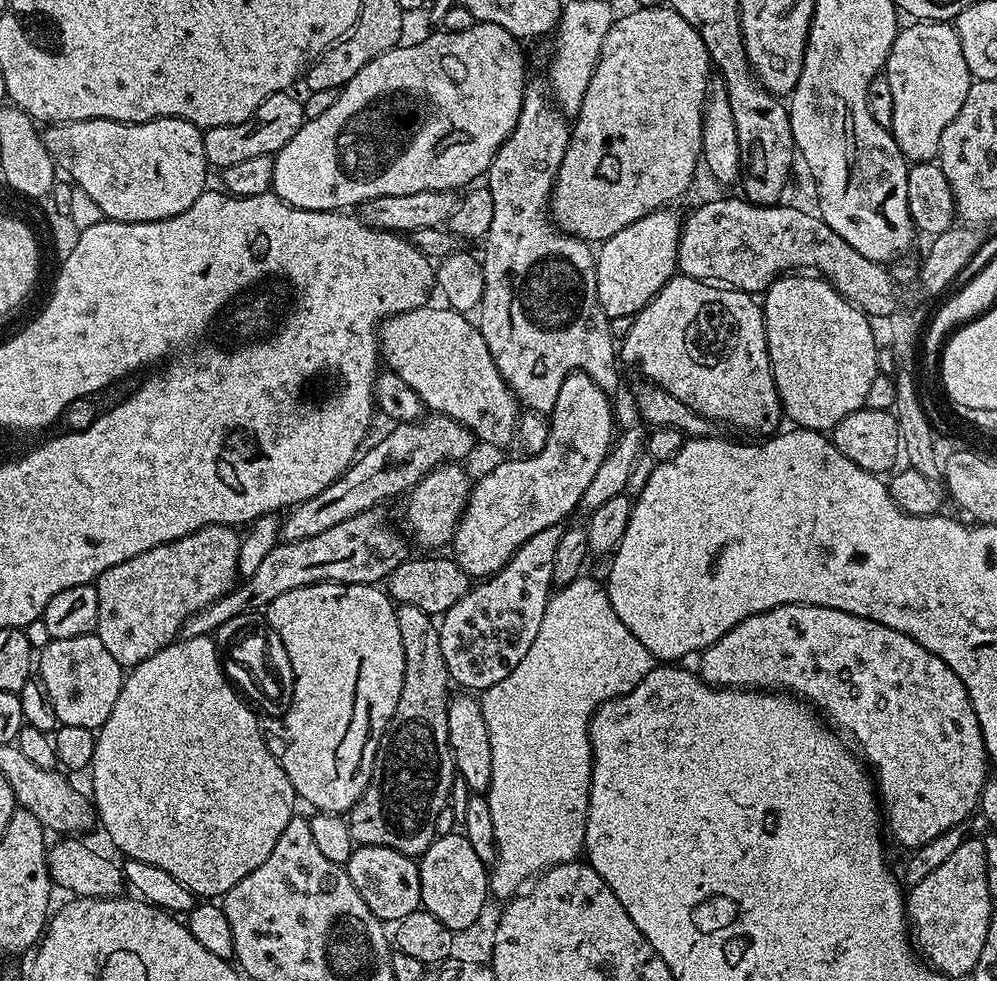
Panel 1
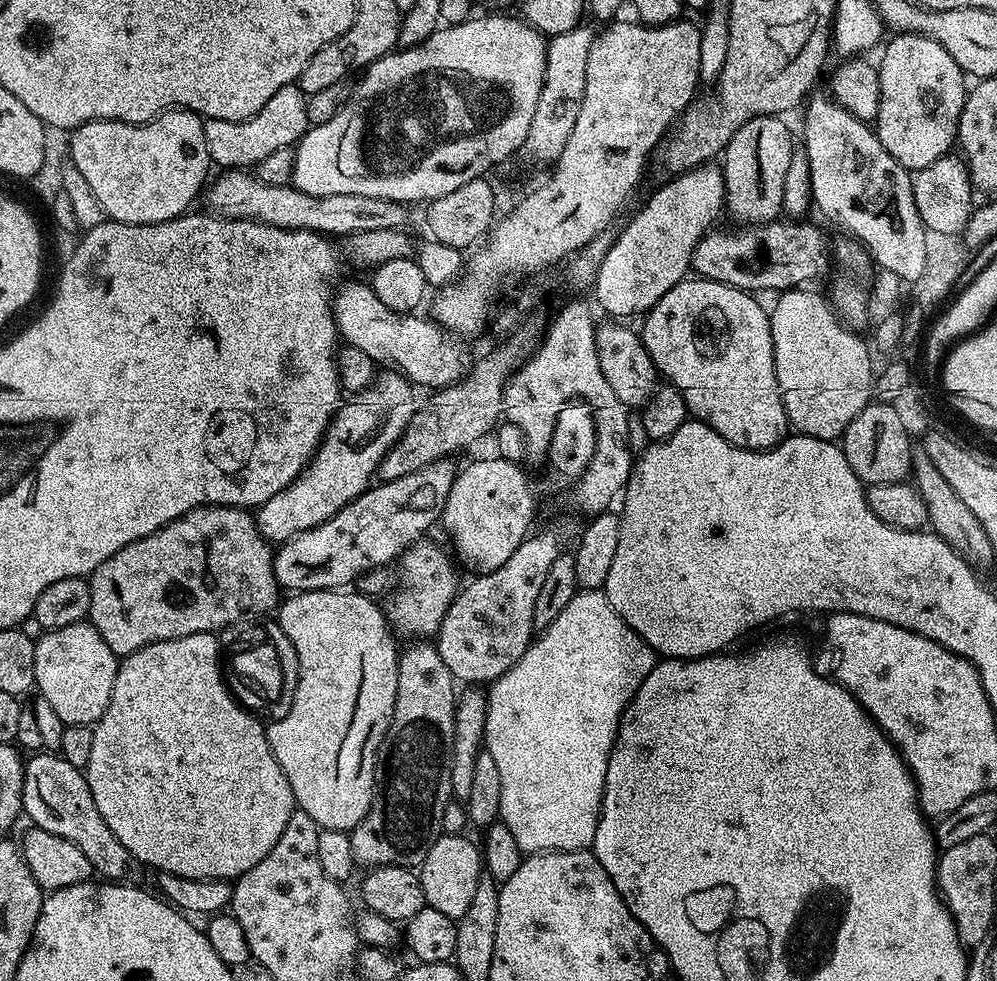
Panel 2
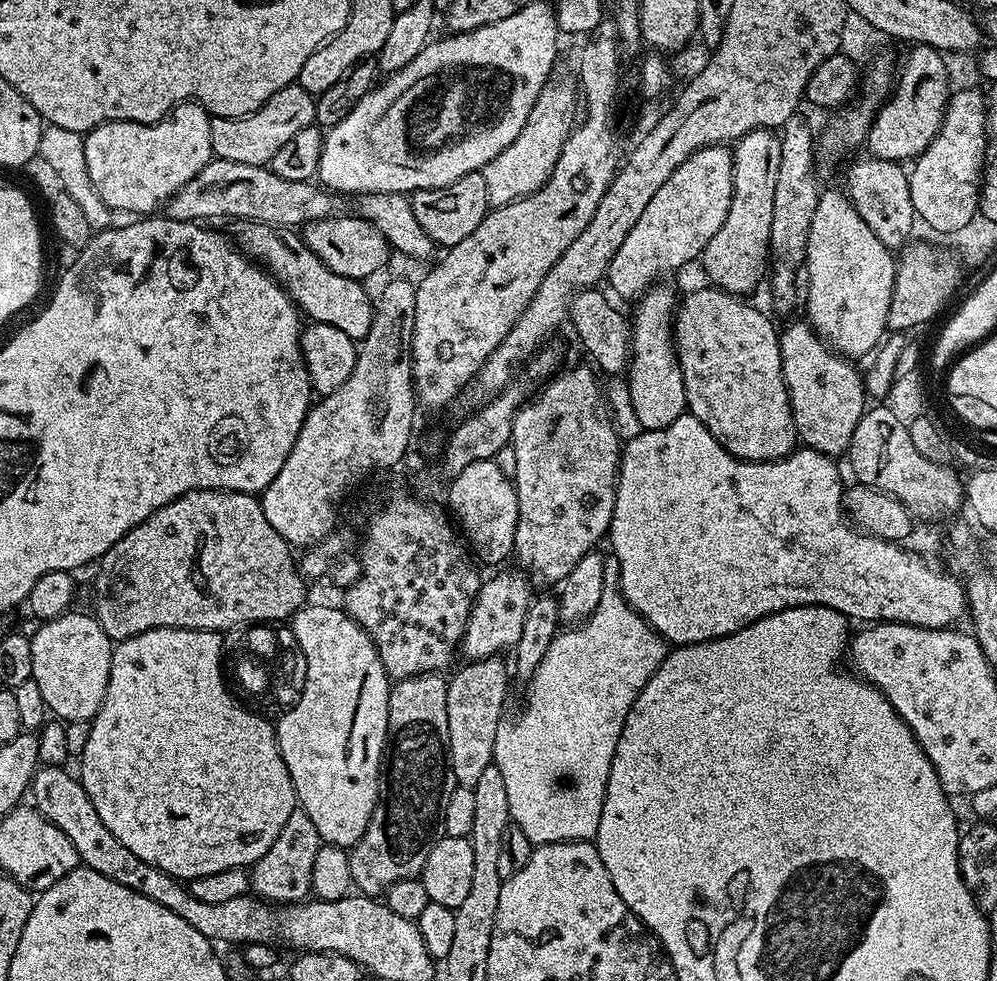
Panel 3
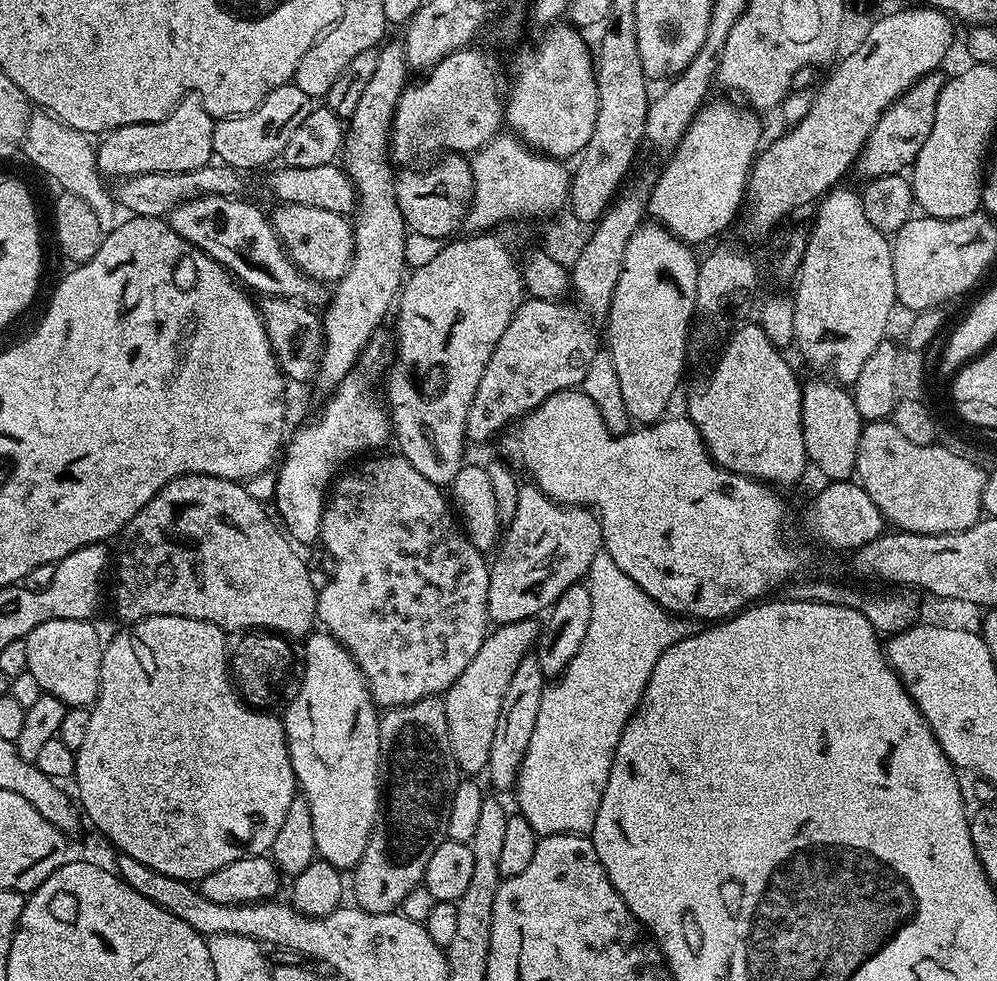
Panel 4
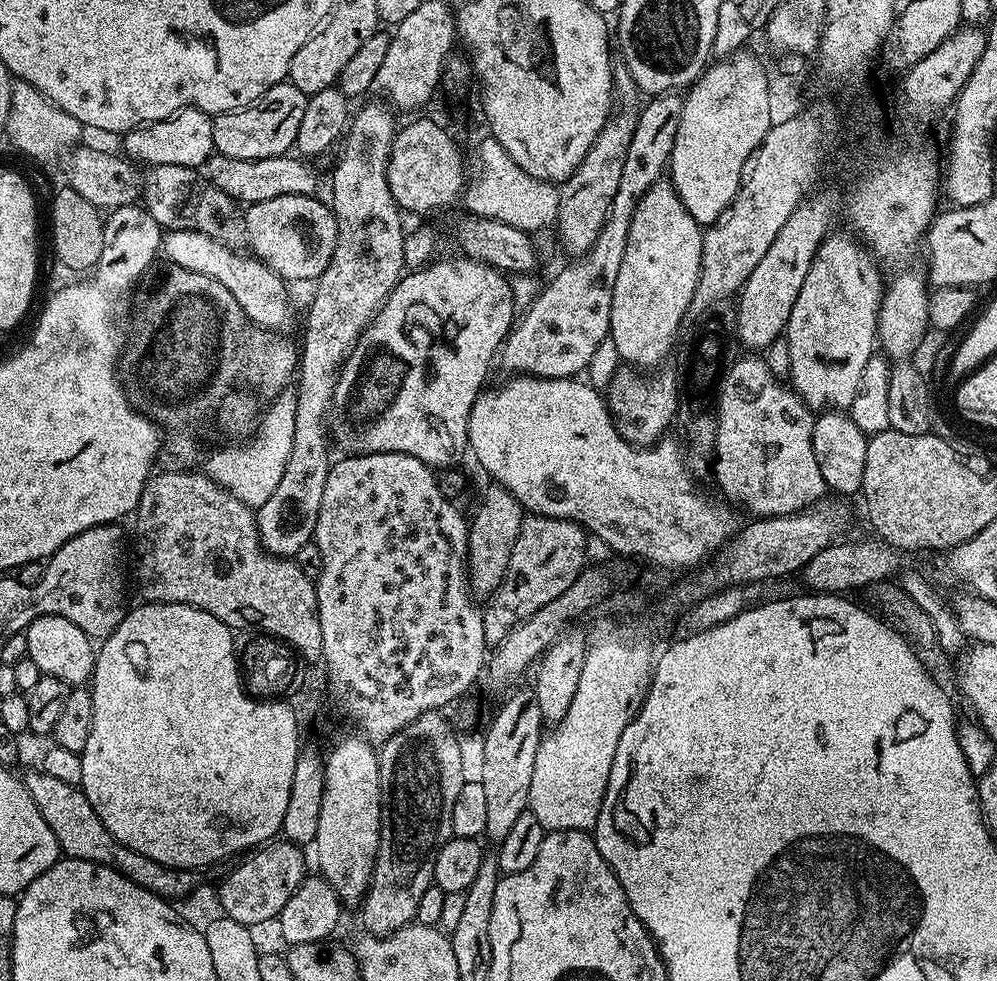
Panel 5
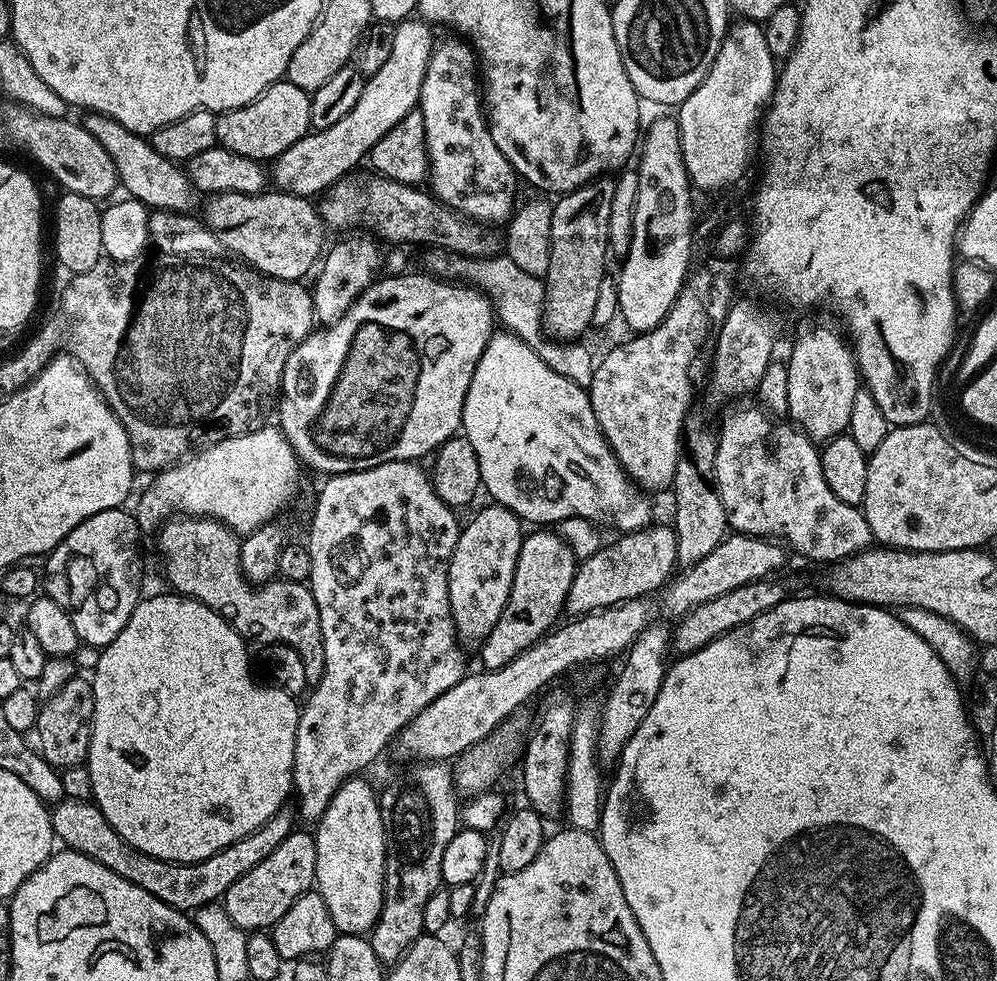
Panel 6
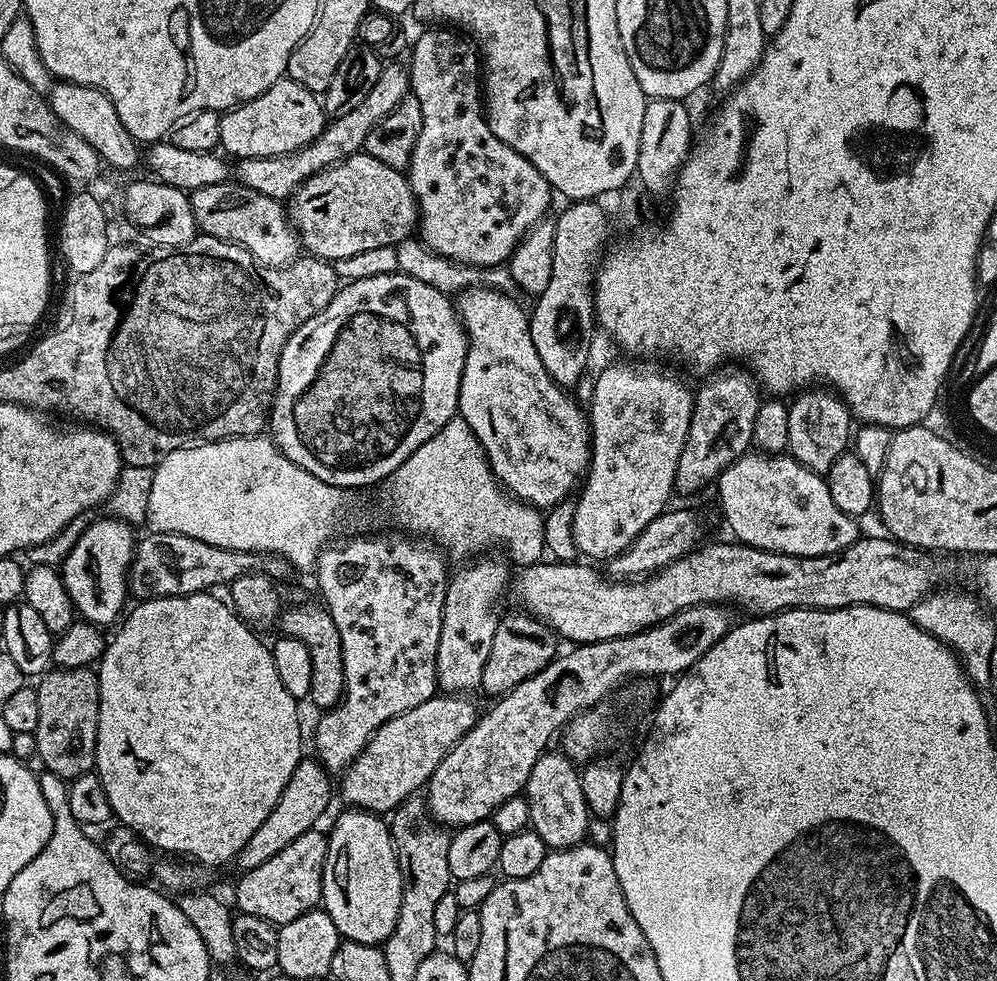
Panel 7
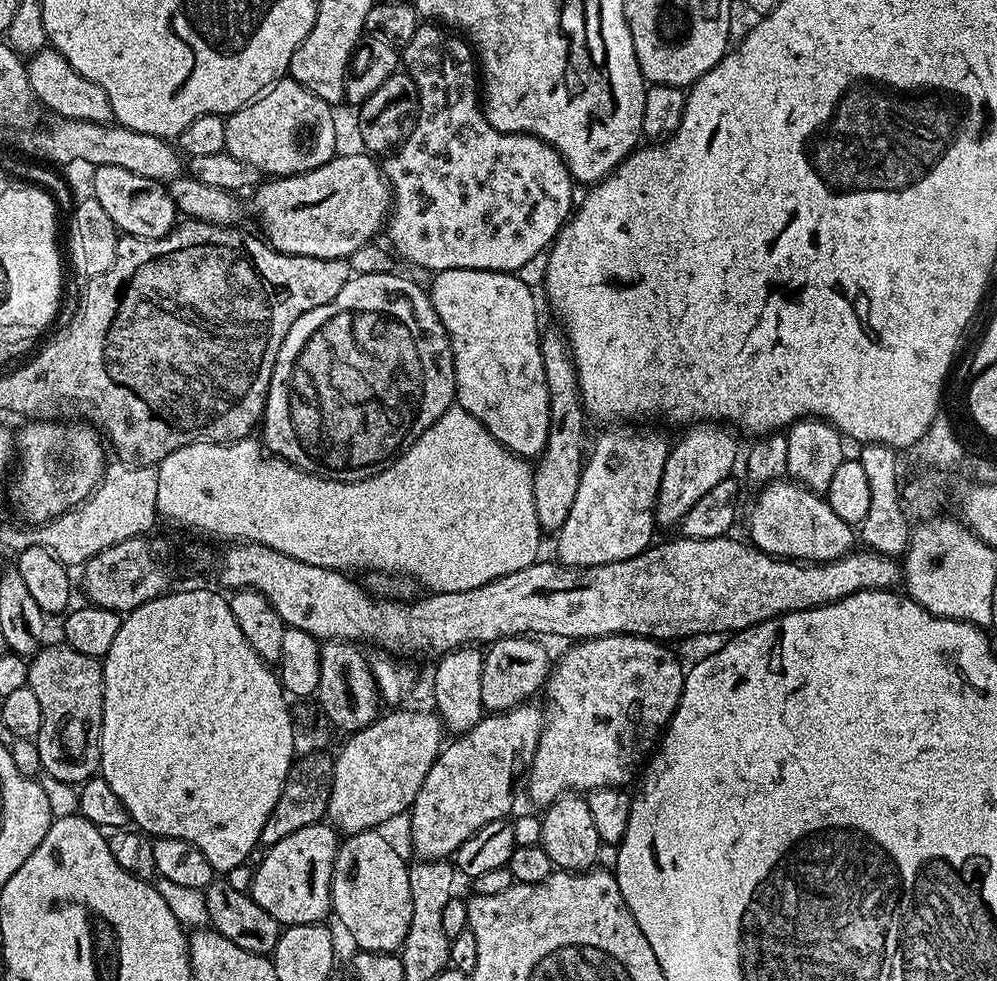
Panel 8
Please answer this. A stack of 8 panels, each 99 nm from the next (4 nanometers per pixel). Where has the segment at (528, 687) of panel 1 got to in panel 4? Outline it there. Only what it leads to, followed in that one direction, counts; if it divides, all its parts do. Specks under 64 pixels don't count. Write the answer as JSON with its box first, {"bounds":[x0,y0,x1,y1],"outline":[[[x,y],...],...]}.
{"bounds":[514,550,698,837],"outline":[[[602,550],[594,554],[586,584],[593,602],[589,629],[573,660],[544,689],[534,732],[514,787],[519,815],[530,822],[537,837],[591,833],[594,818],[598,818],[598,806],[602,802],[606,782],[610,778],[618,738],[622,738],[622,730],[640,705],[642,694],[650,682],[650,674],[654,674],[654,665],[666,649],[674,646],[674,642],[693,636],[698,630],[697,621],[677,616],[658,606],[658,602],[654,602],[654,598],[650,598],[650,594],[646,594],[646,590],[642,590],[642,586],[638,586],[638,582],[634,582],[634,578],[630,578],[630,574],[626,574],[626,570],[622,570],[622,566],[618,566],[608,552]]]}

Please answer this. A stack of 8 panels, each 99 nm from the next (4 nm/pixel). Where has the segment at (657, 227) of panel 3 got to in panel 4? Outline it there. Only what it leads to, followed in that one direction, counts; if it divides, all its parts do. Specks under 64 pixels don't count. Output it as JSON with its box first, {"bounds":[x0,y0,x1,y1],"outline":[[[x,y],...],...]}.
{"bounds":[647,99,761,246],"outline":[[[709,99],[690,122],[678,146],[667,157],[668,165],[661,170],[660,176],[658,172],[652,185],[647,215],[653,221],[669,228],[679,240],[683,240],[689,246],[697,246],[696,244],[702,243],[703,240],[718,235],[735,218],[736,211],[739,208],[741,211],[745,203],[748,173],[752,171],[752,165],[761,147],[760,120],[756,117],[759,115],[751,107],[740,104],[731,104],[728,100]]]}

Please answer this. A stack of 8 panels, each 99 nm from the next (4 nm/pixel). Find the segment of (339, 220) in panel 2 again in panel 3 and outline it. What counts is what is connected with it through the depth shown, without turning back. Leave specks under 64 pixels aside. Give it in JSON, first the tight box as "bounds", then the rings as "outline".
{"bounds":[163,159,337,230],"outline":[[[212,159],[186,187],[179,188],[168,197],[163,205],[163,215],[172,220],[189,222],[212,222],[229,216],[232,222],[253,220],[268,224],[281,230],[296,230],[315,220],[330,220],[337,215],[337,197],[329,189],[316,182],[303,180],[290,182],[278,178],[271,167],[263,164],[230,162],[229,160]]]}

